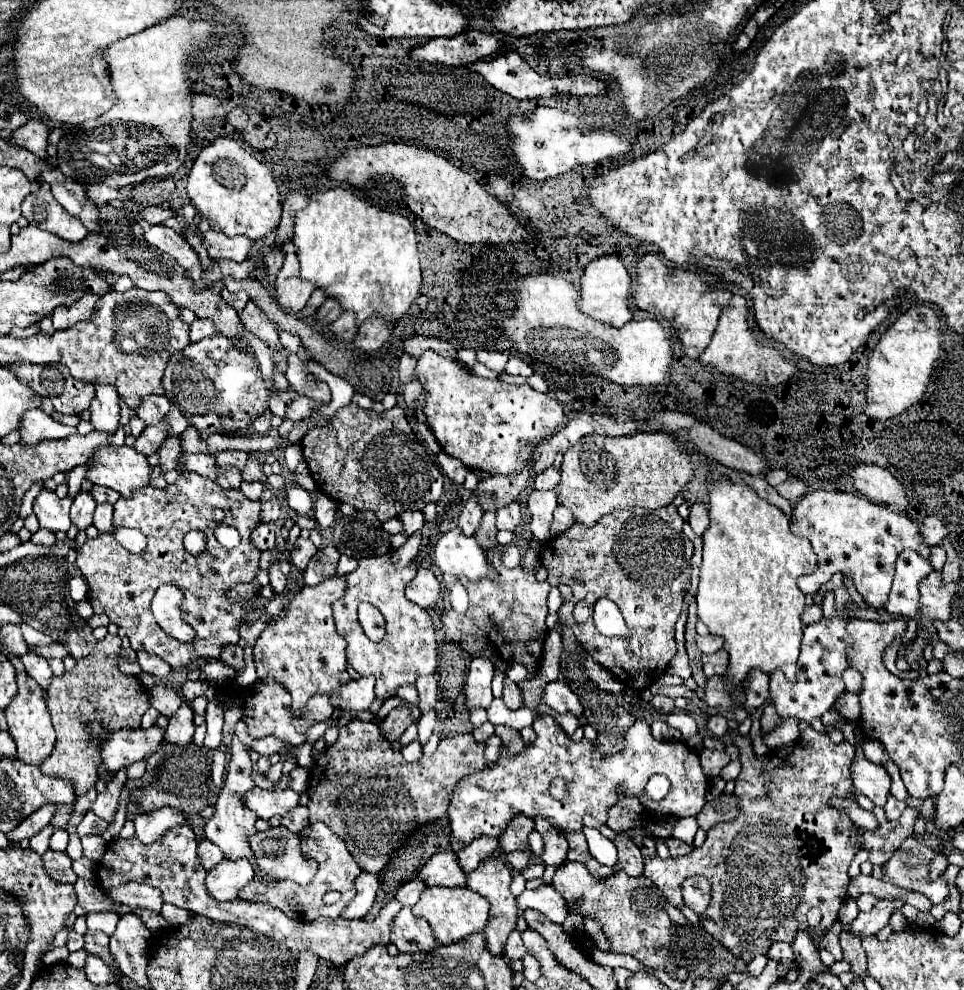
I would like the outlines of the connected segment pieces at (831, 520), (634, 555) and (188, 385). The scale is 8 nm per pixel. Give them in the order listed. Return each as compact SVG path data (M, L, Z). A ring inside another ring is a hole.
M815 490L805 494L793 508L791 532L809 538L819 558L815 572L797 580L797 586L805 596L815 594L833 574L841 572L851 576L865 604L875 610L881 610L887 604L895 574L895 560L903 550L911 548L917 554L923 554L923 558L931 556L931 550L919 538L915 522L887 506L873 504L863 496L847 492Z
M669 504L657 510L643 510L643 508L617 510L613 514L603 516L595 526L589 526L589 528L583 524L575 524L565 534L547 540L541 548L539 560L543 568L547 568L551 584L562 582L573 588L573 600L559 608L559 620L567 622L573 628L577 640L589 650L589 654L593 656L597 664L607 668L627 688L641 692L651 686L647 684L647 678L651 682L663 676L669 660L675 656L673 632L681 612L683 598L691 584L691 556L693 556L693 542L683 534L683 518L679 516L677 508ZM601 596L611 598L619 606L629 628L629 638L609 638L609 636L603 636L595 628L595 624L589 624L589 620L583 624L573 620L575 602L585 601L590 611L593 611L595 602Z
M225 336L203 338L197 344L191 342L185 346L185 350L181 350L179 354L173 354L165 368L163 388L169 402L175 404L181 410L181 414L187 418L187 422L199 430L199 436L203 440L207 440L209 434L229 434L229 432L235 434L247 428L257 416L261 416L263 410L267 410L267 400L271 394L265 388L255 356L237 350Z

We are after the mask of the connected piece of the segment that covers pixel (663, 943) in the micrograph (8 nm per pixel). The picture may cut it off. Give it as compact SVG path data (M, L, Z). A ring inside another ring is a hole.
M565 862L557 868L555 876L553 876L553 882L551 886L565 898L565 902L573 902L575 898L581 896L581 902L577 902L577 908L571 908L573 914L579 914L579 916L593 916L595 920L599 920L599 924L603 926L603 934L611 940L611 952L619 952L619 954L631 954L635 958L639 958L645 966L649 968L655 968L655 970L665 970L667 974L675 974L675 964L671 962L671 952L667 948L669 944L669 938L671 934L675 932L673 930L673 922L669 920L667 912L665 912L665 898L663 898L663 892L653 886L653 882L645 876L637 876L637 878L631 878L627 876L625 872L617 872L613 876L609 876L607 880L595 880L587 868L581 864L581 862Z

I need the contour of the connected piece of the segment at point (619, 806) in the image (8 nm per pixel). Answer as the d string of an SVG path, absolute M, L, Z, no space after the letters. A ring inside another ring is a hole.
M619 796L619 802L611 806L607 812L607 826L613 832L625 832L637 826L643 826L647 822L647 812L643 810L643 804L639 798L627 798Z

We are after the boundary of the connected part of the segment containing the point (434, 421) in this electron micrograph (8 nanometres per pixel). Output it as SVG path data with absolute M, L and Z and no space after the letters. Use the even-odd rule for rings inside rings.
M433 350L419 356L417 374L429 394L425 414L437 442L471 470L483 470L491 476L515 474L531 460L537 444L565 426L563 406L555 398L535 392L529 384L511 386L471 376L461 362L447 360Z

